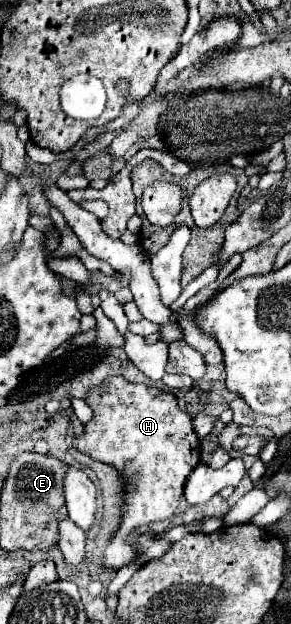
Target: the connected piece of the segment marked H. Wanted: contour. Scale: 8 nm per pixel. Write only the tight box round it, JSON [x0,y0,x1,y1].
[73,375,201,569]

